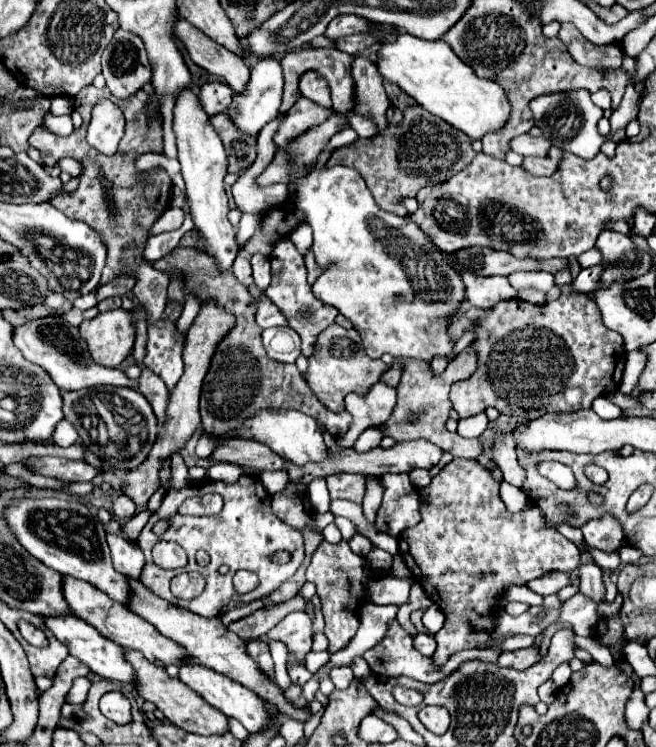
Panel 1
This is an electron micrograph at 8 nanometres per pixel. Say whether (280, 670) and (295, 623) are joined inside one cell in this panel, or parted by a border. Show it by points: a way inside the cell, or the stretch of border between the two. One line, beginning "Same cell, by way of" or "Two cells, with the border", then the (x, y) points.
Two cells, with the border (268, 640), (280, 641), (281, 643), (287, 645), (287, 651), (289, 651), (288, 662), (290, 664)

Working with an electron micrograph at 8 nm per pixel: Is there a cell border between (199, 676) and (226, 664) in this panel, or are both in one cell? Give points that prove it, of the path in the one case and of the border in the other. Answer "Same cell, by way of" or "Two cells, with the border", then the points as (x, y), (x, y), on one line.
Two cells, with the border (194, 661), (244, 686)

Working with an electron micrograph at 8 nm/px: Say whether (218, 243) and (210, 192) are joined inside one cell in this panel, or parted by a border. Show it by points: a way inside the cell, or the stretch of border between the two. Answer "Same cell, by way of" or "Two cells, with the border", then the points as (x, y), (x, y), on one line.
Same cell, by way of (211, 218)

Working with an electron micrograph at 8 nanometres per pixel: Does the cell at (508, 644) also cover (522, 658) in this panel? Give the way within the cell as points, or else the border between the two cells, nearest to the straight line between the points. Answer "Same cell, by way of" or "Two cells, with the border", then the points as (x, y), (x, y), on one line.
Two cells, with the border (502, 652), (517, 651), (517, 649), (527, 649), (527, 647), (532, 647), (535, 644)

